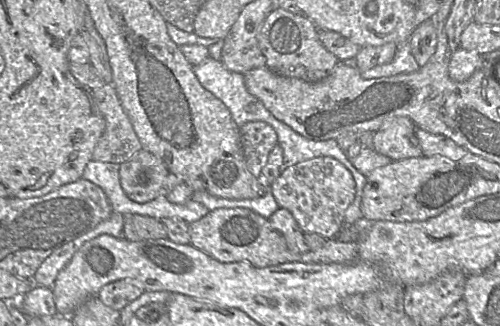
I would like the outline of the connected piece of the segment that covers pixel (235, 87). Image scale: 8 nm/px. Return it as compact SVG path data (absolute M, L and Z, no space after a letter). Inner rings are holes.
M211 57L194 66L194 73L201 85L227 106L239 127L249 121L260 121L260 119L254 119L254 115L259 115L259 112L251 105L259 100L247 90L243 74L228 70L221 60L215 60Z

